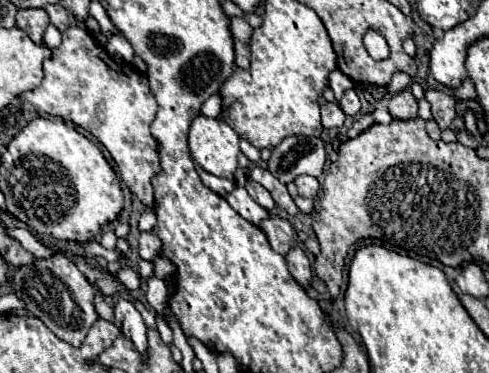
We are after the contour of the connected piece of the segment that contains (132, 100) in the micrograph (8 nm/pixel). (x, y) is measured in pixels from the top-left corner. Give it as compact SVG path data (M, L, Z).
M70 25L62 33L62 45L54 49L51 58L43 62L44 79L38 89L24 93L38 111L62 117L92 133L112 155L118 165L120 179L144 203L154 201L152 177L160 171L158 143L150 133L150 123L158 111L156 99L150 93L148 79L136 67L128 77L104 51L102 45L80 25Z

